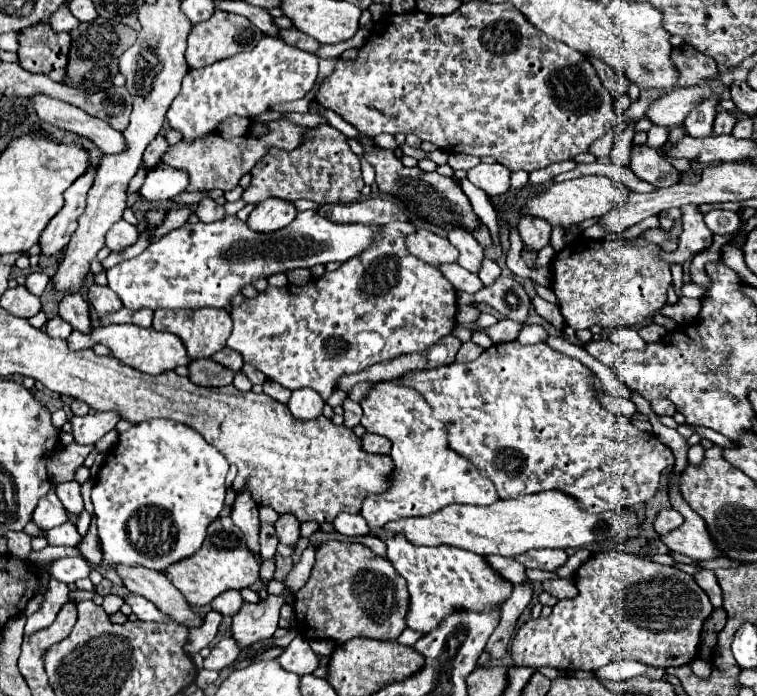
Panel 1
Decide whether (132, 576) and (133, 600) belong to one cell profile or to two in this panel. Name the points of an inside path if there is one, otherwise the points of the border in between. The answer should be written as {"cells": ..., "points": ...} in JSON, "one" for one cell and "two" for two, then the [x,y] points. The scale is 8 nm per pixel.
{"cells":"two","points":[[130,592],[141,595],[148,601],[151,601],[163,614],[167,614],[173,622]]}

